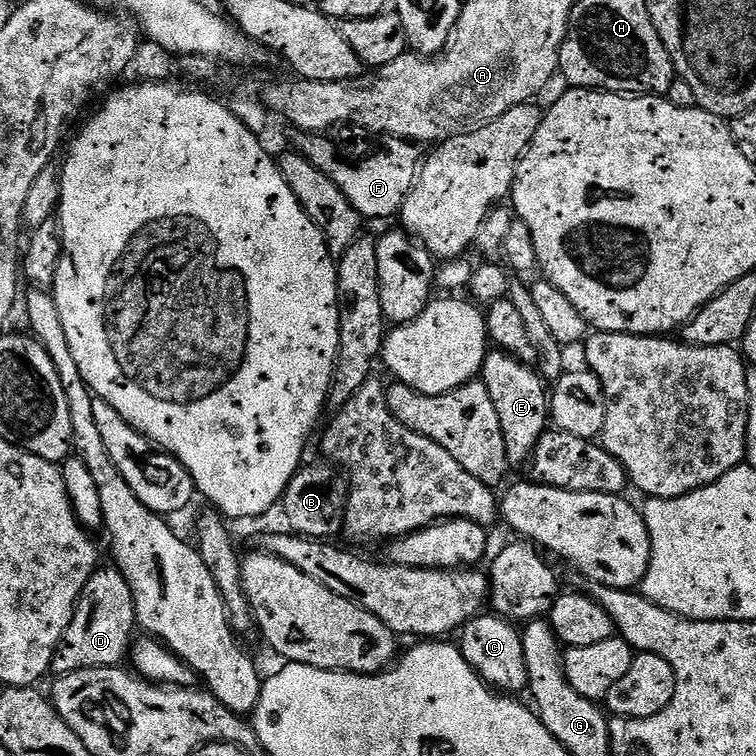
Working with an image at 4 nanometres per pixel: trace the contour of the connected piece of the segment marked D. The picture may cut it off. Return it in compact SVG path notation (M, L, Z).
M97 567L96 573L80 591L80 599L72 611L70 626L66 626L52 659L51 671L56 676L87 668L114 668L123 665L129 655L134 643L132 631L137 631L138 628L134 594L119 568L104 567Z

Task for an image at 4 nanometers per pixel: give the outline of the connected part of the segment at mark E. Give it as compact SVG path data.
M492 350L484 358L479 379L484 381L490 402L494 402L494 410L498 410L498 422L502 422L509 465L516 466L523 460L525 463L550 424L550 392L544 377L531 363L521 360L519 356L507 350Z

